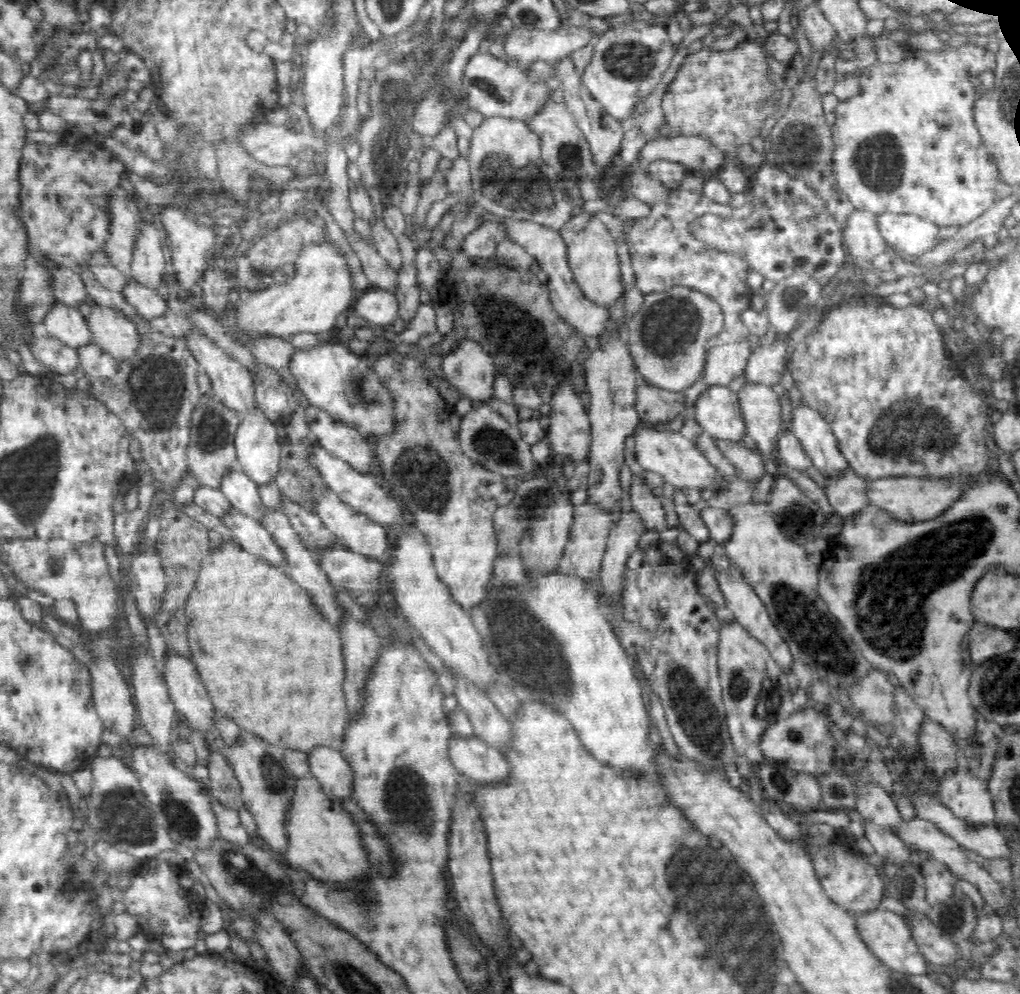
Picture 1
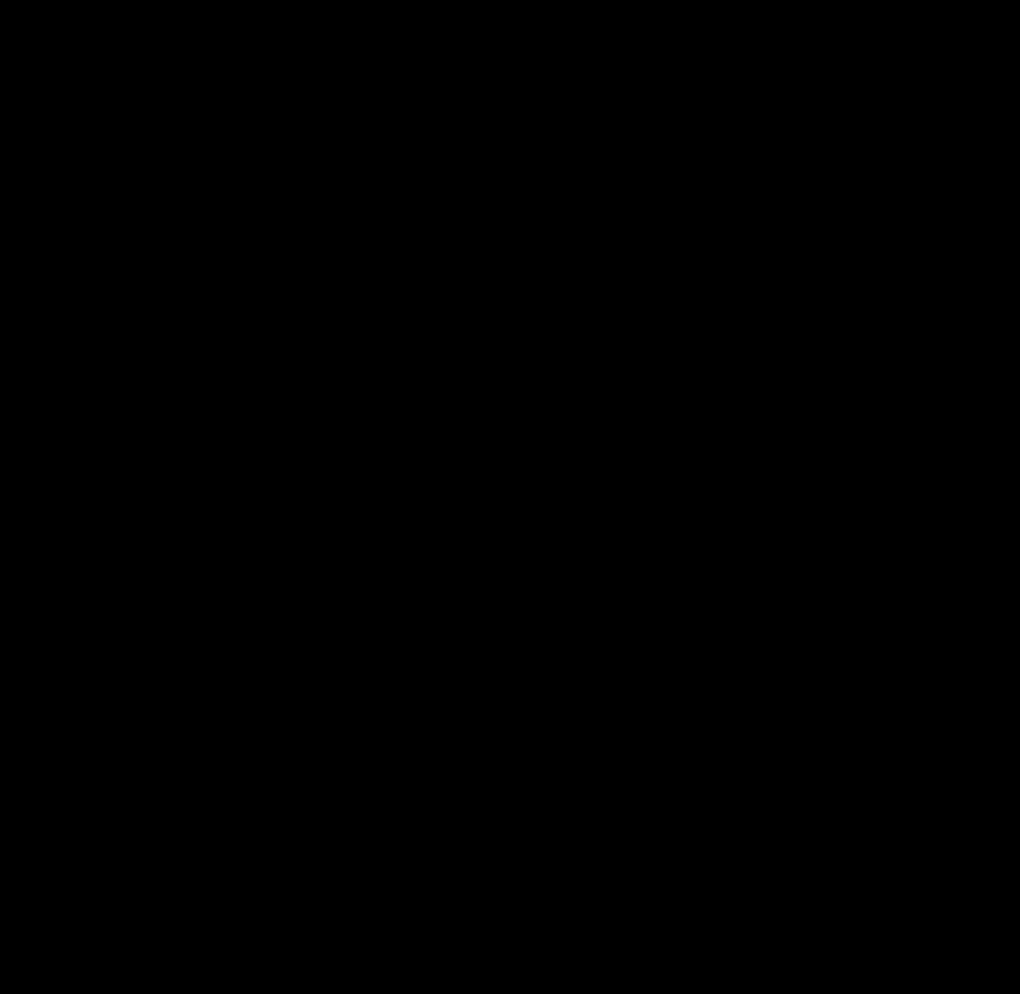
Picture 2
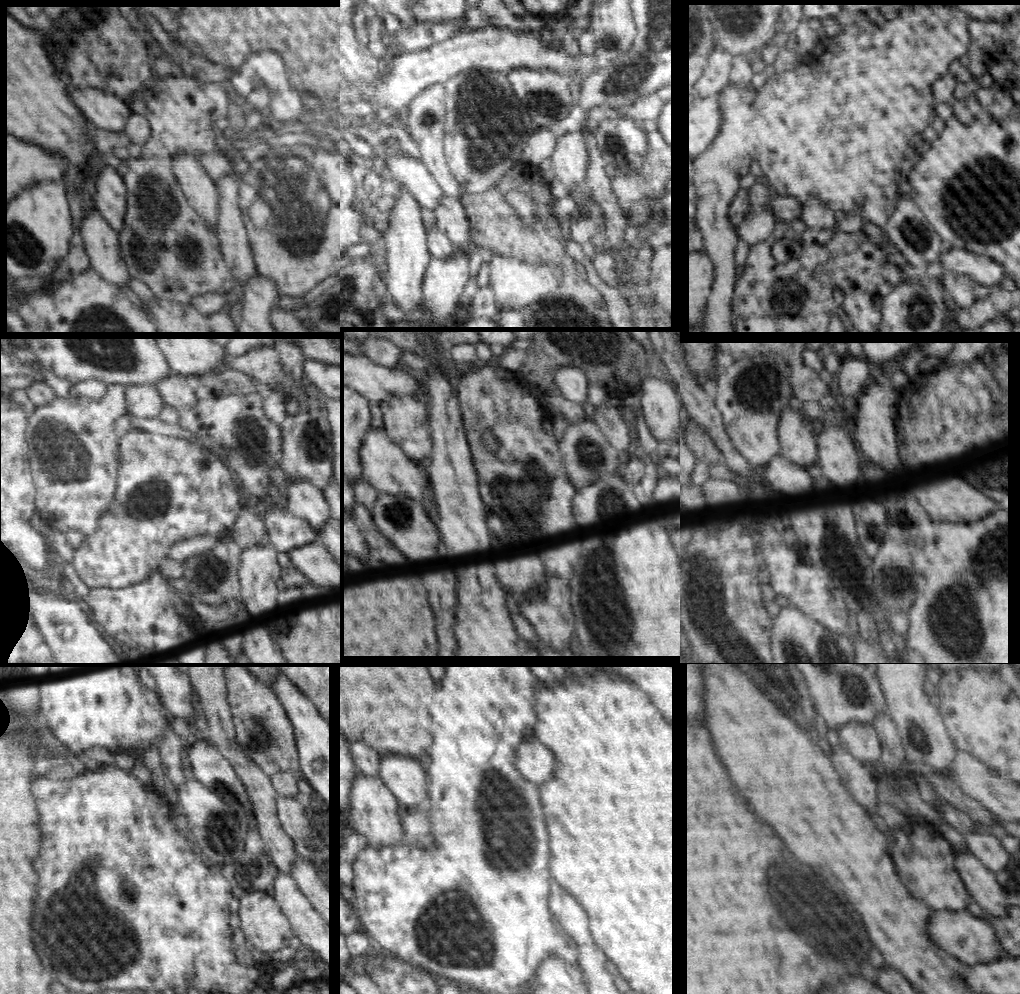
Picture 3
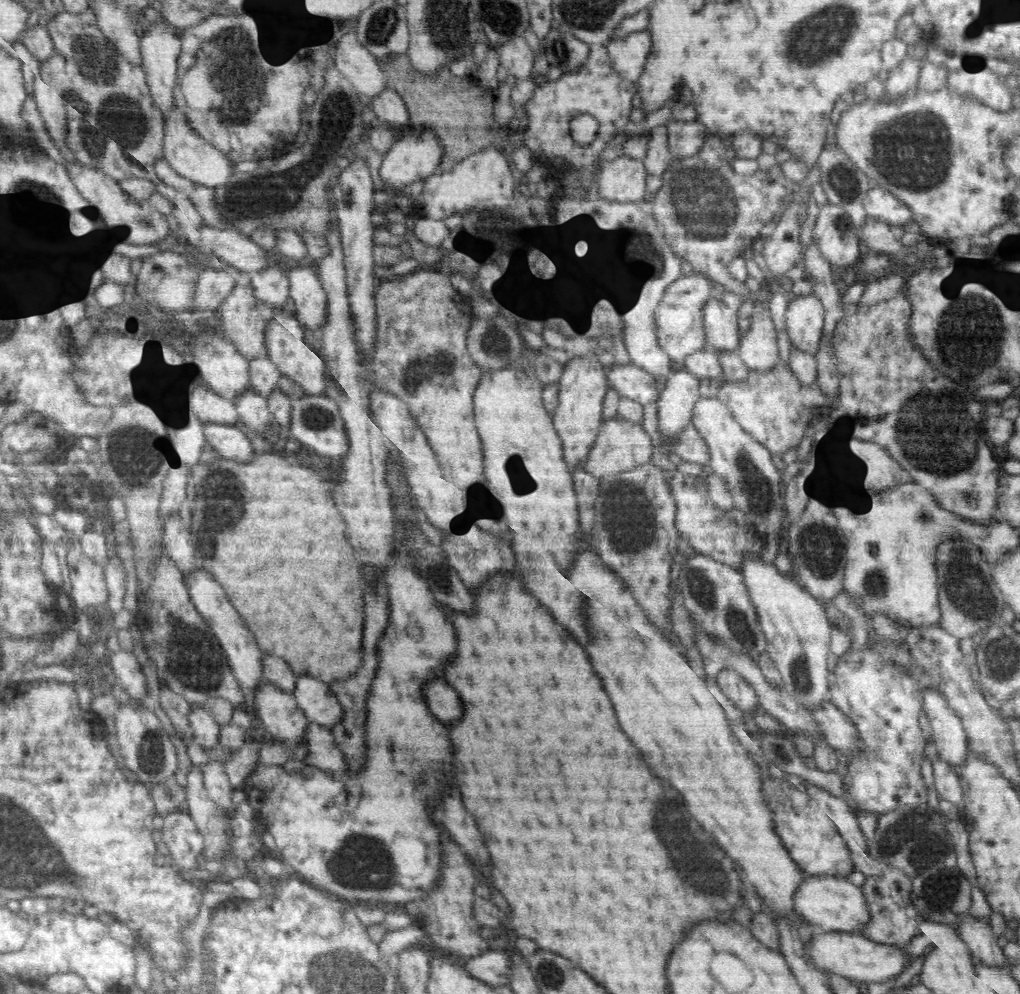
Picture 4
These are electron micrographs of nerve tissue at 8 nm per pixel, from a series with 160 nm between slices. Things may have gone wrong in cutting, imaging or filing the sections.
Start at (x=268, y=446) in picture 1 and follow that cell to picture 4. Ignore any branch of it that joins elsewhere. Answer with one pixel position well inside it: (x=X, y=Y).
(x=272, y=287)

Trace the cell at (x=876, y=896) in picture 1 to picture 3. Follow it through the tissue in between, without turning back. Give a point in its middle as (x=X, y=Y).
(x=926, y=868)

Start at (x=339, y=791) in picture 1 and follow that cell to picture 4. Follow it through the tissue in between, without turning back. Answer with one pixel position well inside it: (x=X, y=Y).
(x=315, y=698)

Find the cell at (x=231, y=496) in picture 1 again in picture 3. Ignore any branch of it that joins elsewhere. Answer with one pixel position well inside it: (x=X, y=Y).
(x=304, y=500)

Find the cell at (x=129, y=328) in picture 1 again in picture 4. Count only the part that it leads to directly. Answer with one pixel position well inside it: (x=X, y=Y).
(x=134, y=221)

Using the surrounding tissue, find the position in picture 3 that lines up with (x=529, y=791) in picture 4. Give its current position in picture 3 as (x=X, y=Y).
(x=610, y=843)

